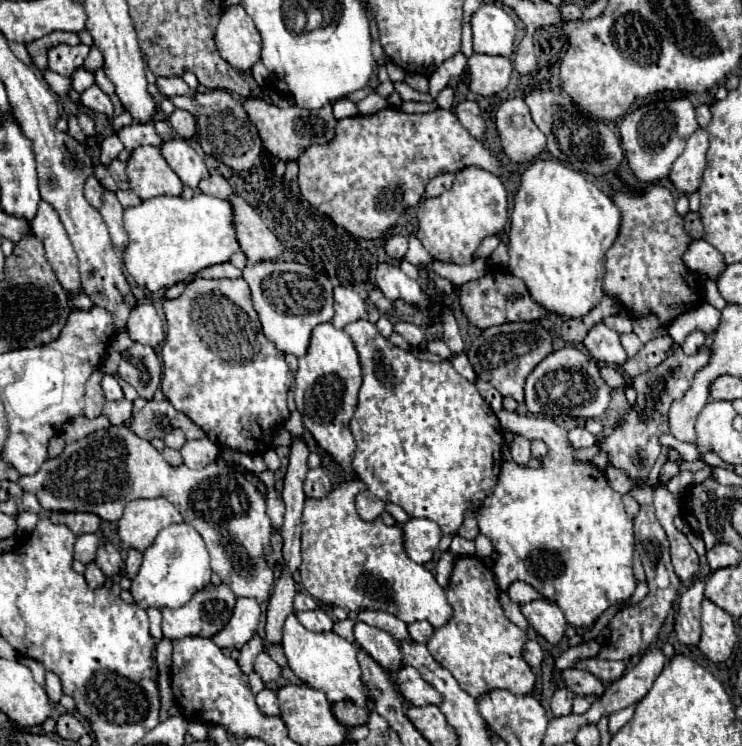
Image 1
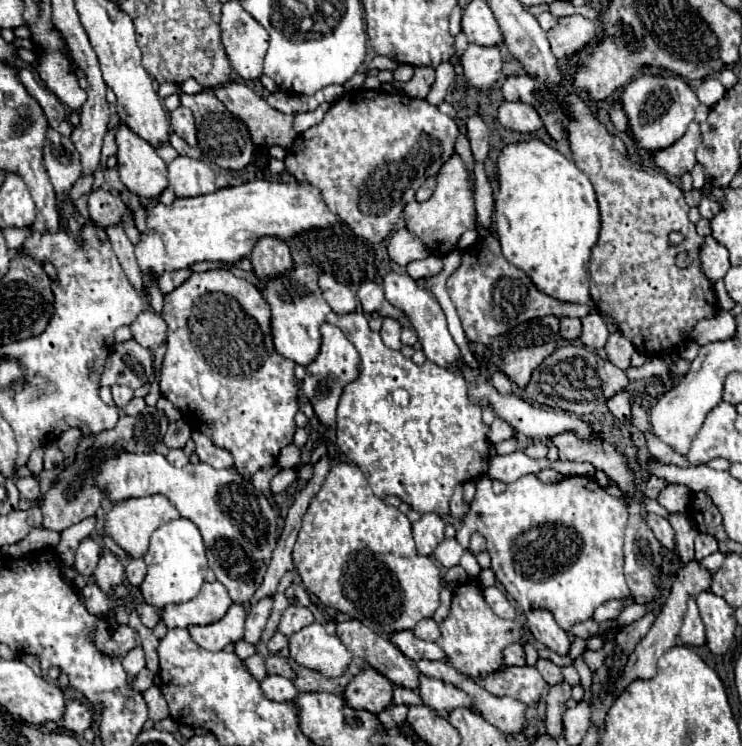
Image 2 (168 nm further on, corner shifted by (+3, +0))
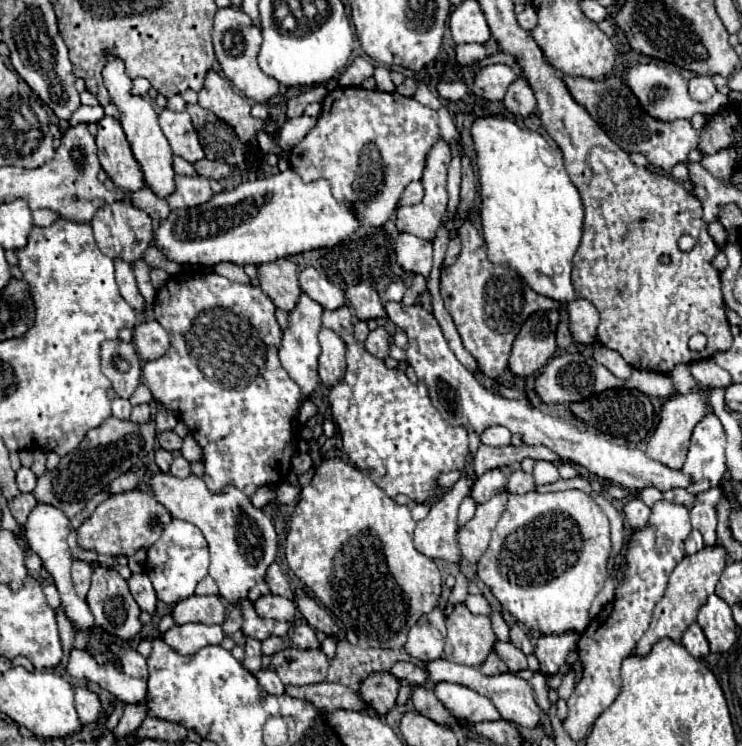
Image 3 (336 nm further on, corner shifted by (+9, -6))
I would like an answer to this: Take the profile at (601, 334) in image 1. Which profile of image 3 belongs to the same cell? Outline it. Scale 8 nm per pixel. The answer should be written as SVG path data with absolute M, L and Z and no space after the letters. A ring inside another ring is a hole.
M583 298L565 304L565 312L569 314L569 328L575 342L591 344L595 342L595 332L599 326L599 312L597 308Z

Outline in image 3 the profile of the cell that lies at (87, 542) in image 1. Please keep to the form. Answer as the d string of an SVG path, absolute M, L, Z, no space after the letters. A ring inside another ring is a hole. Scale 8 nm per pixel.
M73 560L73 568L71 568L71 578L77 590L79 598L85 598L89 592L89 584L91 584L91 574L93 568L89 564L85 564L83 560Z

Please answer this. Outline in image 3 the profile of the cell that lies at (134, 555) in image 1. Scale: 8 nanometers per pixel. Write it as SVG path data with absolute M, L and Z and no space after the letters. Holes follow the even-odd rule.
M133 574L129 578L129 588L135 598L135 602L149 614L155 614L157 610L157 596L153 590L153 584L147 574Z

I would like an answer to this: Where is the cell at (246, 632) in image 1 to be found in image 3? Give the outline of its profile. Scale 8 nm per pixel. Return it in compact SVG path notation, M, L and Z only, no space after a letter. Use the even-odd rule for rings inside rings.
M181 624L167 632L163 632L163 642L175 650L177 654L195 654L205 646L221 644L223 640L221 626L207 626L207 624Z

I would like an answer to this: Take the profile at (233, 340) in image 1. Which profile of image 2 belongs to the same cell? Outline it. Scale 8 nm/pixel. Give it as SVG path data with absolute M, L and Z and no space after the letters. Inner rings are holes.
M213 270L213 272L191 274L191 278L187 282L183 282L179 288L175 288L171 294L165 296L163 320L169 326L169 336L167 336L167 352L165 352L165 358L163 358L163 364L161 364L161 372L159 372L159 388L161 388L161 394L167 400L171 400L175 408L179 408L179 412L183 414L183 420L189 422L189 426L193 430L199 430L205 436L209 436L215 442L215 446L229 450L233 454L235 468L245 478L251 476L251 474L255 474L259 468L265 468L265 466L275 464L277 462L277 456L279 456L279 450L283 446L287 446L287 444L293 442L293 434L295 434L293 416L297 412L297 400L295 398L297 398L299 386L297 386L297 378L293 374L295 362L279 356L275 352L275 348L273 348L273 340L271 340L271 332L269 332L269 306L261 298L259 290L251 282L247 282L243 278L237 278L229 270Z

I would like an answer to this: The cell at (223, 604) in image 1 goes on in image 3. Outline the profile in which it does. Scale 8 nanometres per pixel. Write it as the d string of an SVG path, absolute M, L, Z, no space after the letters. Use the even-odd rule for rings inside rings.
M189 596L173 608L175 624L201 622L201 624L223 624L225 606L219 596Z

